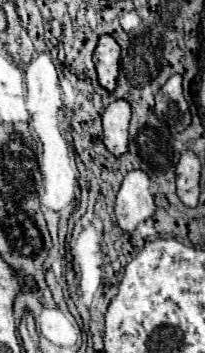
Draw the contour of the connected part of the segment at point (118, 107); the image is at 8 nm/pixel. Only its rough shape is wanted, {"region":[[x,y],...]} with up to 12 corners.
{"region":[[112,102],[102,114],[104,146],[128,150],[130,106]]}

